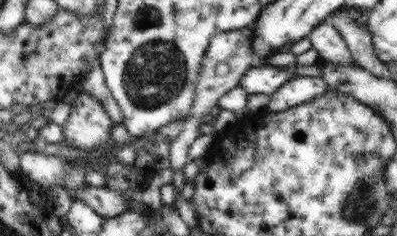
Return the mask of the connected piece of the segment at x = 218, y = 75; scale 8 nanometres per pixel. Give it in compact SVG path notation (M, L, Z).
M250 26L240 30L217 33L209 42L202 56L195 96L190 111L185 117L185 122L183 122L183 130L170 144L169 160L174 172L183 170L186 164L190 162L187 151L189 146L195 142L195 138L200 135L199 125L206 121L211 108L218 106L218 100L232 88L239 85L241 78L251 67L262 65L257 56L254 56L253 36L255 36L255 30Z

